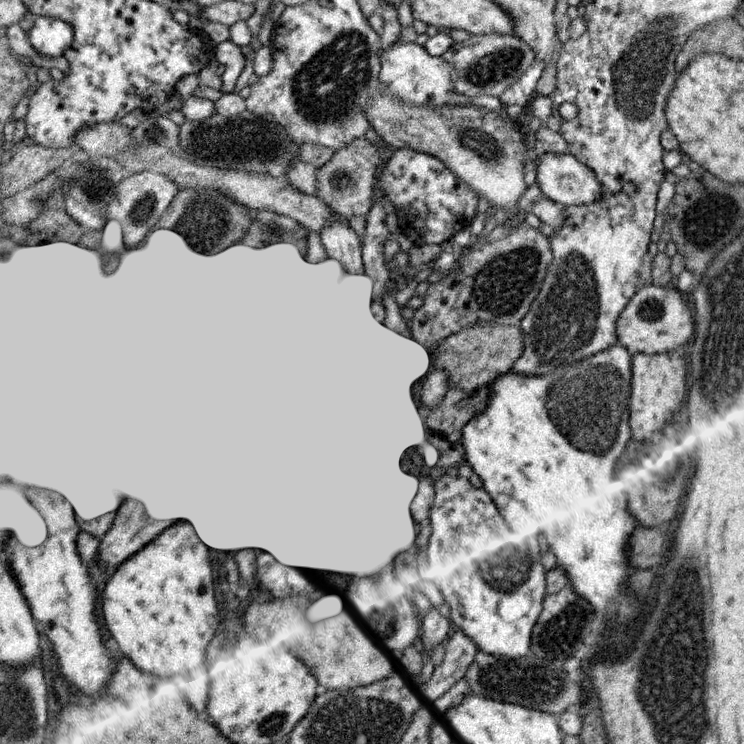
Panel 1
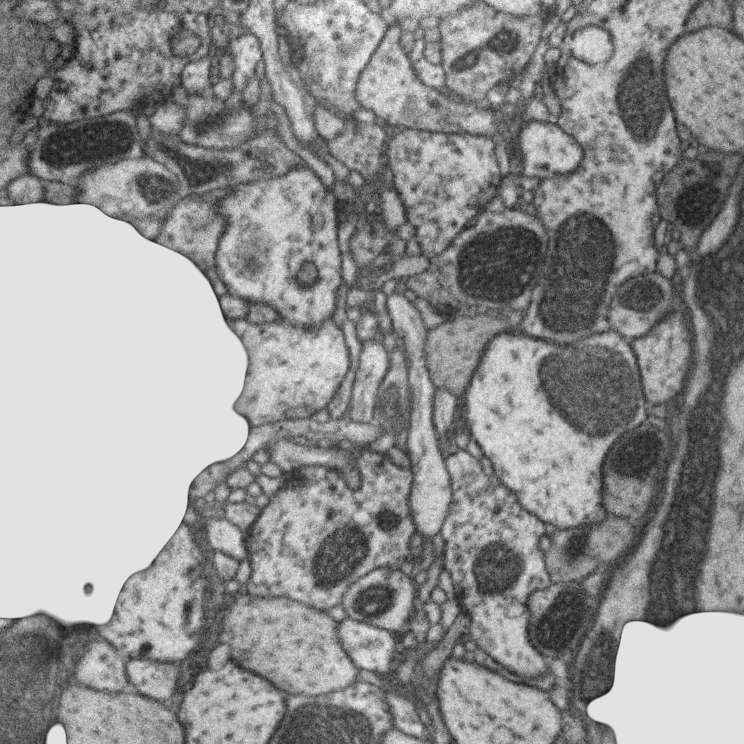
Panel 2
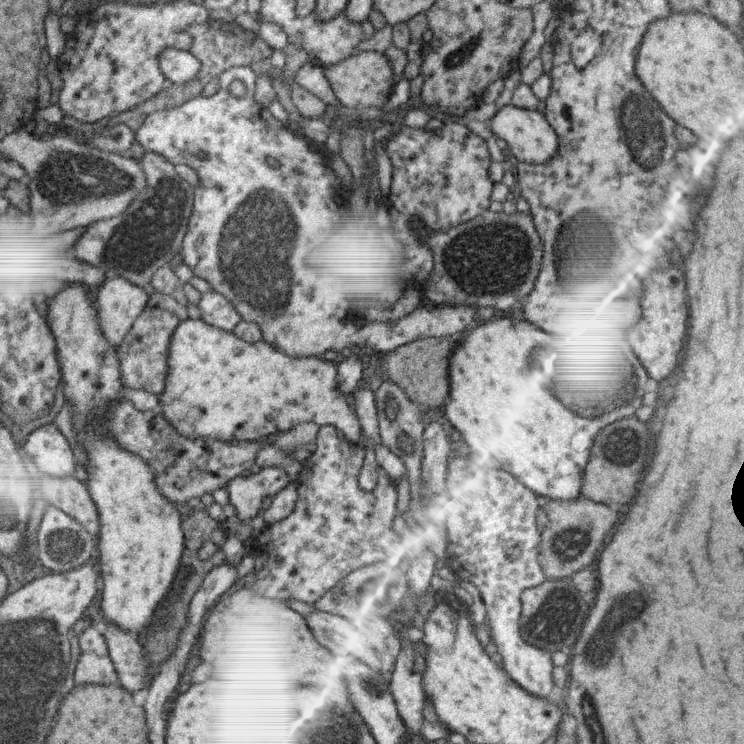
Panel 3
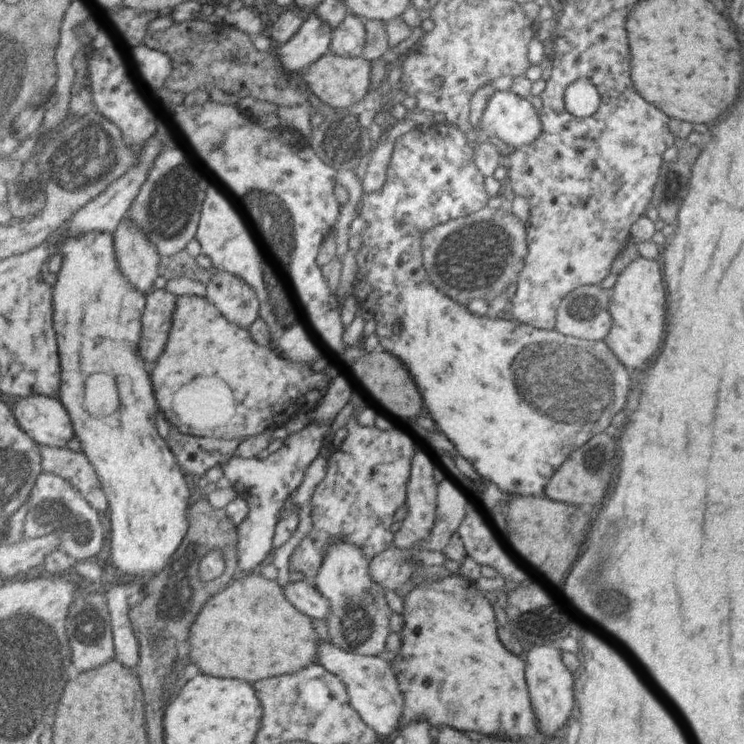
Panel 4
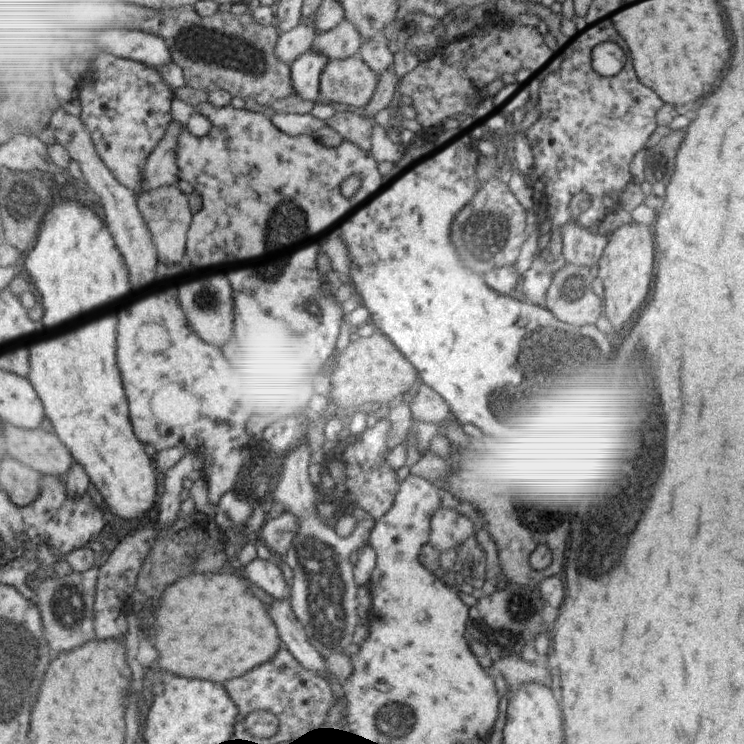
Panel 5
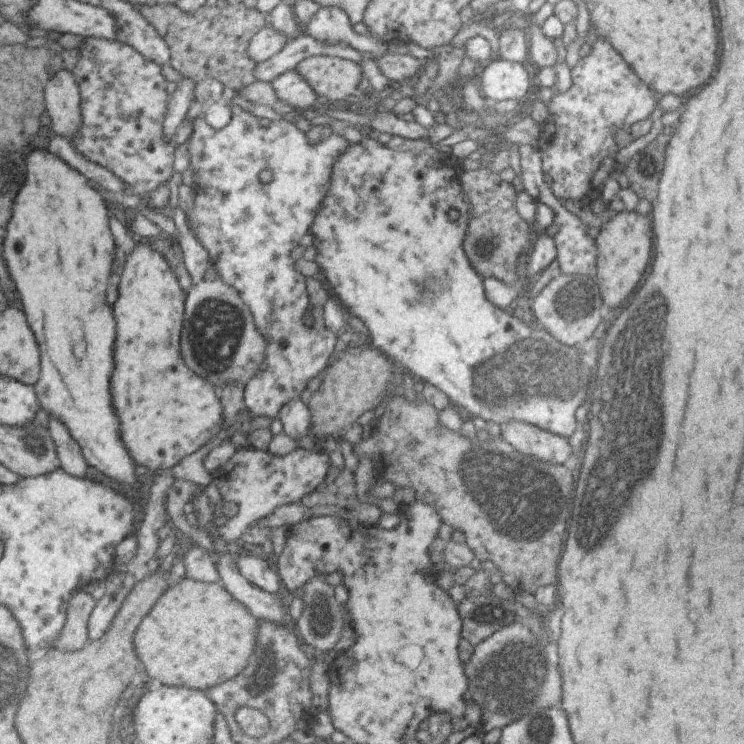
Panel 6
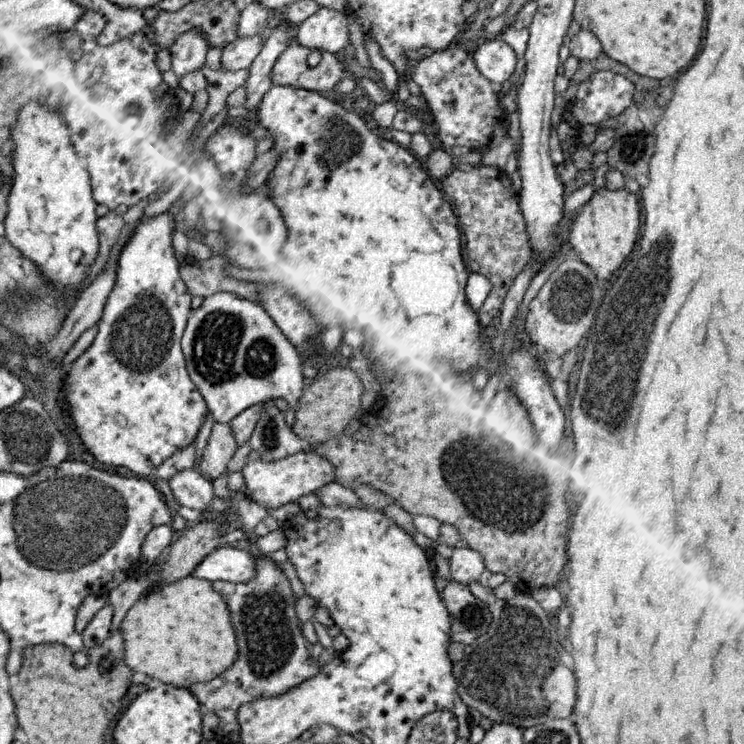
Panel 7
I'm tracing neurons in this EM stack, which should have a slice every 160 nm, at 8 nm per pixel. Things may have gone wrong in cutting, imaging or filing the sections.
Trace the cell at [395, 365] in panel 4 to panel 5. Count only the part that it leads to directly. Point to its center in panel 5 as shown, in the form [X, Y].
[370, 372]

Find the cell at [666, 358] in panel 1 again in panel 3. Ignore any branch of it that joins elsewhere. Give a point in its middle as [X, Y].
[655, 340]

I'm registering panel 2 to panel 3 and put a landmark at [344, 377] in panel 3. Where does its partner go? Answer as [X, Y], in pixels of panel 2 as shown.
[347, 372]

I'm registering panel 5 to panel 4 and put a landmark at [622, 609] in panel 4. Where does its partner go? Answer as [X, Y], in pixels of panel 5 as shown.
[635, 591]

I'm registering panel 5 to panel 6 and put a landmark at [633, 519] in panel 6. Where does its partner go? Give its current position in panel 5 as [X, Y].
[630, 514]

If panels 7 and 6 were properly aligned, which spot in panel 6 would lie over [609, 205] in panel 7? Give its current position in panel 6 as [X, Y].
[614, 209]

